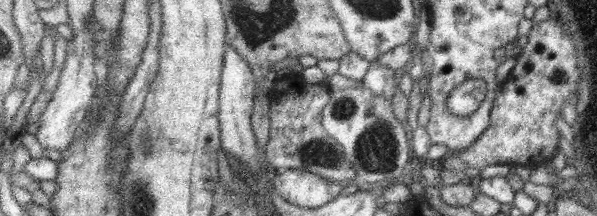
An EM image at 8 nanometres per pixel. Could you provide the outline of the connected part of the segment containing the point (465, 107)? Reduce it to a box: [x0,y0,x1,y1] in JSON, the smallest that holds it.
[447,79,487,116]

